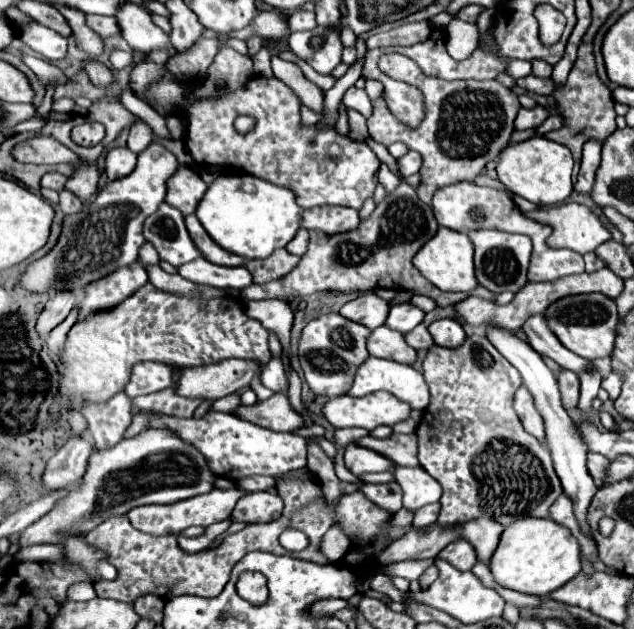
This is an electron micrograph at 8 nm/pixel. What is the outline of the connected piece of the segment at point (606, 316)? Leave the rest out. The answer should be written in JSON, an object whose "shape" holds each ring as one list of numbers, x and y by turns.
{"shape":[[594,292,594,294,576,294,570,298,560,298,558,302,550,304,546,308,544,318,548,320,548,326,558,336,558,340,568,350,572,350,574,354,578,354,586,360,610,356,614,350,618,310,616,310,614,300,606,298,604,294]]}

